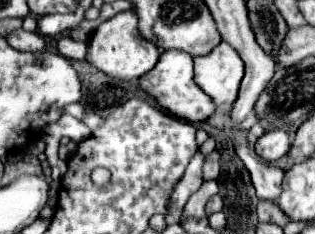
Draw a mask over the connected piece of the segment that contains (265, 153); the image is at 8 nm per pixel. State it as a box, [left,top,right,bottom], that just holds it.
[256,129,290,161]

